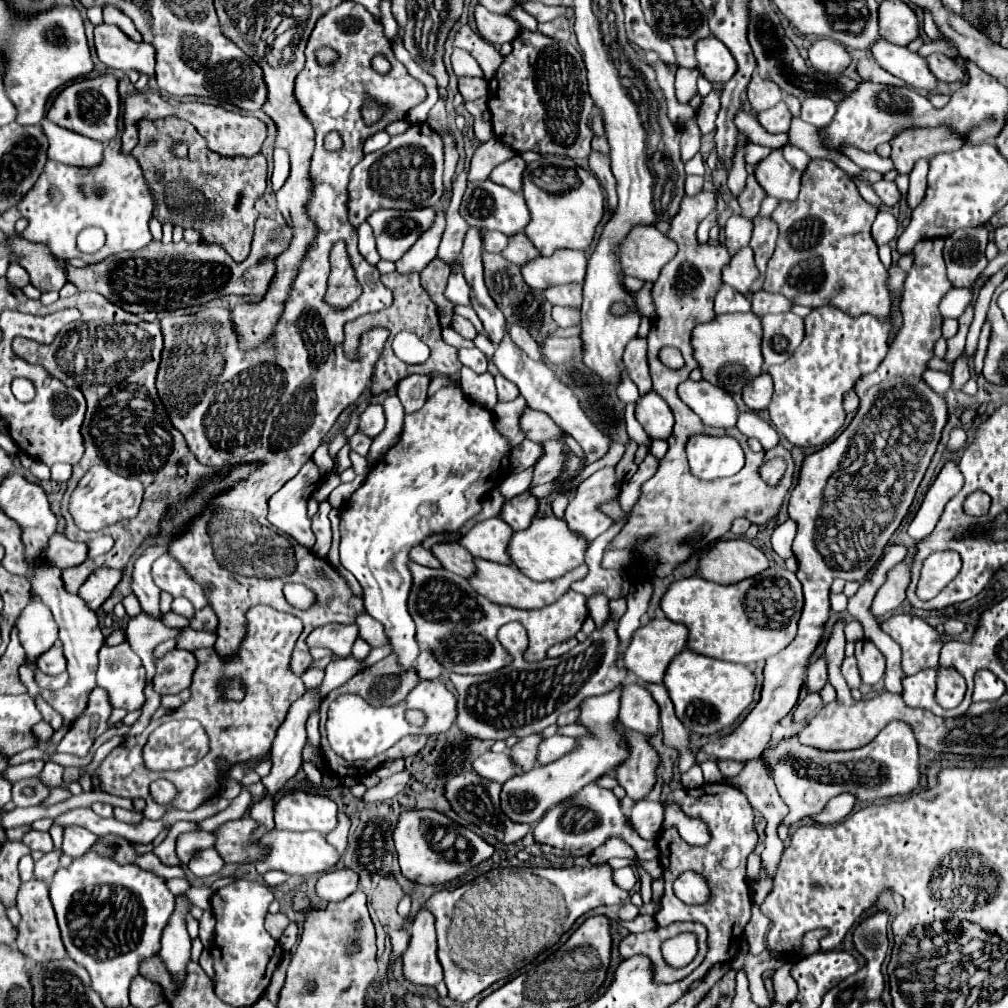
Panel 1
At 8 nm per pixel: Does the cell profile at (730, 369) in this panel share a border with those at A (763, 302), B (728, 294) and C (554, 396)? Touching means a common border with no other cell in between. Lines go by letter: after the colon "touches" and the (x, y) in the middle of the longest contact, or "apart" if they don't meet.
A: touches (755, 314)
B: touches (733, 313)
C: apart

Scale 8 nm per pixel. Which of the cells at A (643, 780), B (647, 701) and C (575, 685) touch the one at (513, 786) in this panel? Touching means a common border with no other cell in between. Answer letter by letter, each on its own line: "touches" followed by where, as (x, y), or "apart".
A: touches (625, 745)
B: touches (619, 706)
C: touches (600, 695)

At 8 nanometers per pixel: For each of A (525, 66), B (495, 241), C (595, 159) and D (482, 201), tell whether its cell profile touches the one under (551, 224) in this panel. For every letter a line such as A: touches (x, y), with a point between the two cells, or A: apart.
A: touches (559, 155)
B: apart
C: touches (600, 185)
D: touches (528, 208)

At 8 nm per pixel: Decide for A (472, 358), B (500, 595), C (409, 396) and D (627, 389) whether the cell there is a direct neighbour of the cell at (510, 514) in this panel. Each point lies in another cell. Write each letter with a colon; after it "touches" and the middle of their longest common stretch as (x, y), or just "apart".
A: apart
B: apart
C: apart
D: apart

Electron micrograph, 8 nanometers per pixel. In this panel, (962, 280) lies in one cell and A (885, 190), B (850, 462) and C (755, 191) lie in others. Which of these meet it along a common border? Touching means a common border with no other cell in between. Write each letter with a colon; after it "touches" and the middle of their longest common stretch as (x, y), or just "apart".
A: apart
B: touches (945, 264)
C: apart

